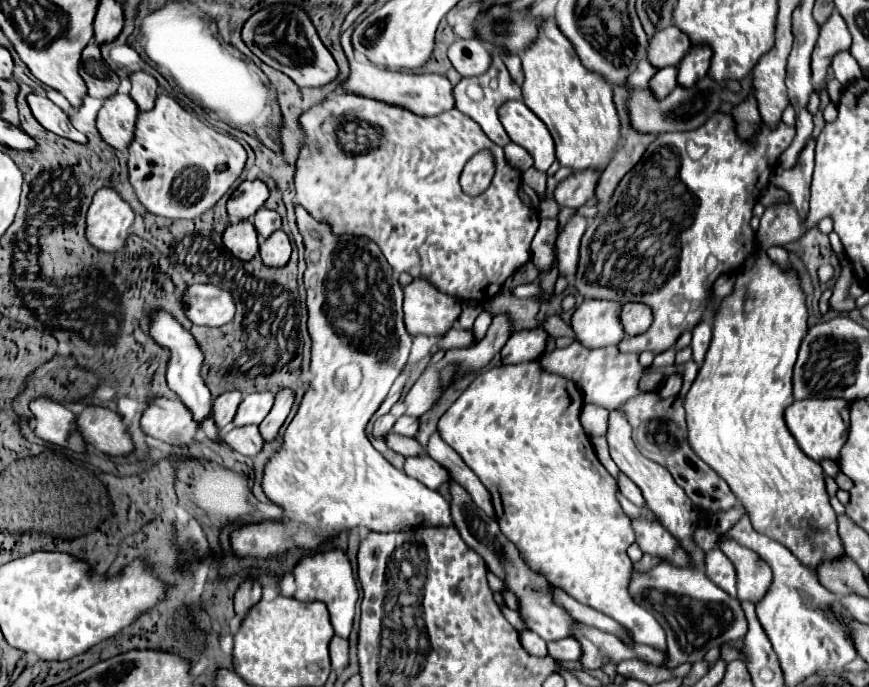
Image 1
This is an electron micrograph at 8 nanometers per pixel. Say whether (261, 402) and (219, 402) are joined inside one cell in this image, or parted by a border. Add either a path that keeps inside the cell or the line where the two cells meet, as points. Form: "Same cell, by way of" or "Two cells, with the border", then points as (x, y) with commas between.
Two cells, with the border (231, 427), (232, 421), (236, 416), (239, 404), (242, 402), (243, 394)

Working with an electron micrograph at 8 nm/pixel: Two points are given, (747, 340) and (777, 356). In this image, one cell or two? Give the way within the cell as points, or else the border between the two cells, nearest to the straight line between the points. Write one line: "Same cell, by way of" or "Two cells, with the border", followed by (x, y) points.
Same cell, by way of (748, 350)

